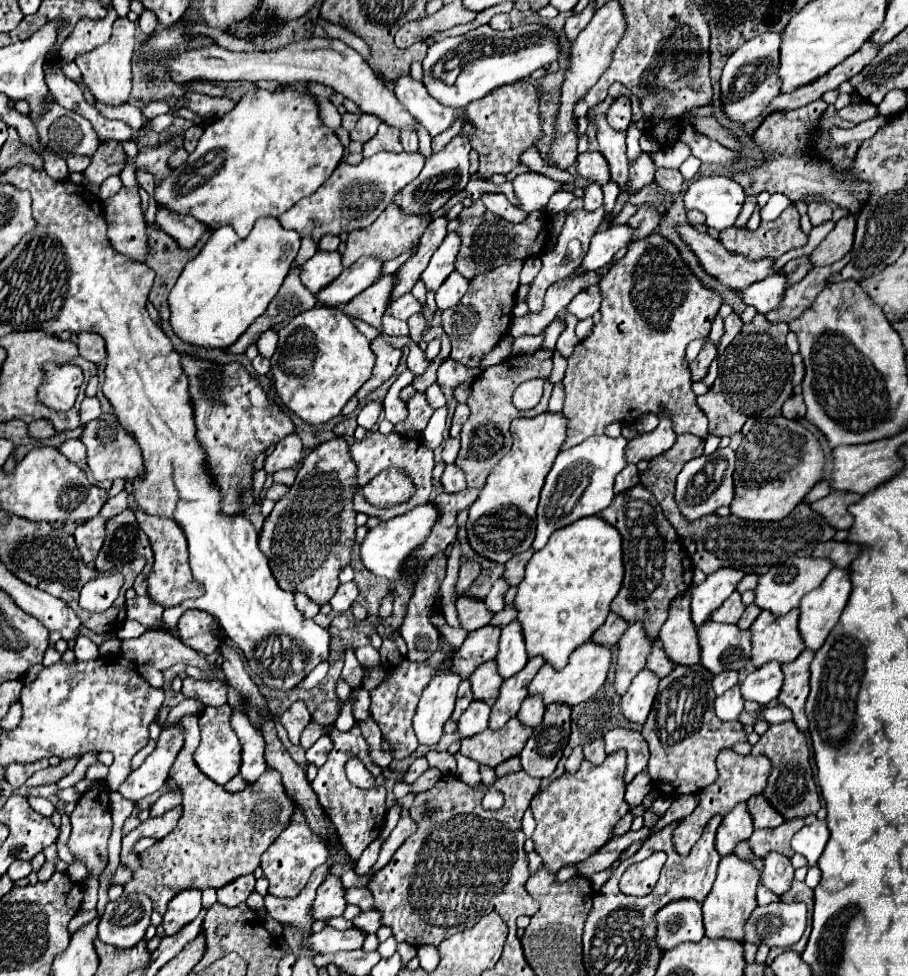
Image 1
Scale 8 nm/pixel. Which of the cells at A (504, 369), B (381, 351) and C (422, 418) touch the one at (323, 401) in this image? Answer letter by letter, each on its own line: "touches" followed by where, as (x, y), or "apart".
A: apart
B: touches (373, 366)
C: apart

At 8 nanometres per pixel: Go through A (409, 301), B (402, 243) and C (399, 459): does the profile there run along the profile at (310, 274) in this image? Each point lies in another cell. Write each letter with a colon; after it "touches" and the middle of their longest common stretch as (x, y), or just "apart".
A: apart
B: touches (341, 261)
C: apart

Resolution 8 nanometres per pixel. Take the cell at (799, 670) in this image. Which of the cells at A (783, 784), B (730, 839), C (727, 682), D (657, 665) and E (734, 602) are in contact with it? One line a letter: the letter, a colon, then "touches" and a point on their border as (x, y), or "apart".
A: touches (799, 726)
B: apart
C: apart
D: apart
E: apart

